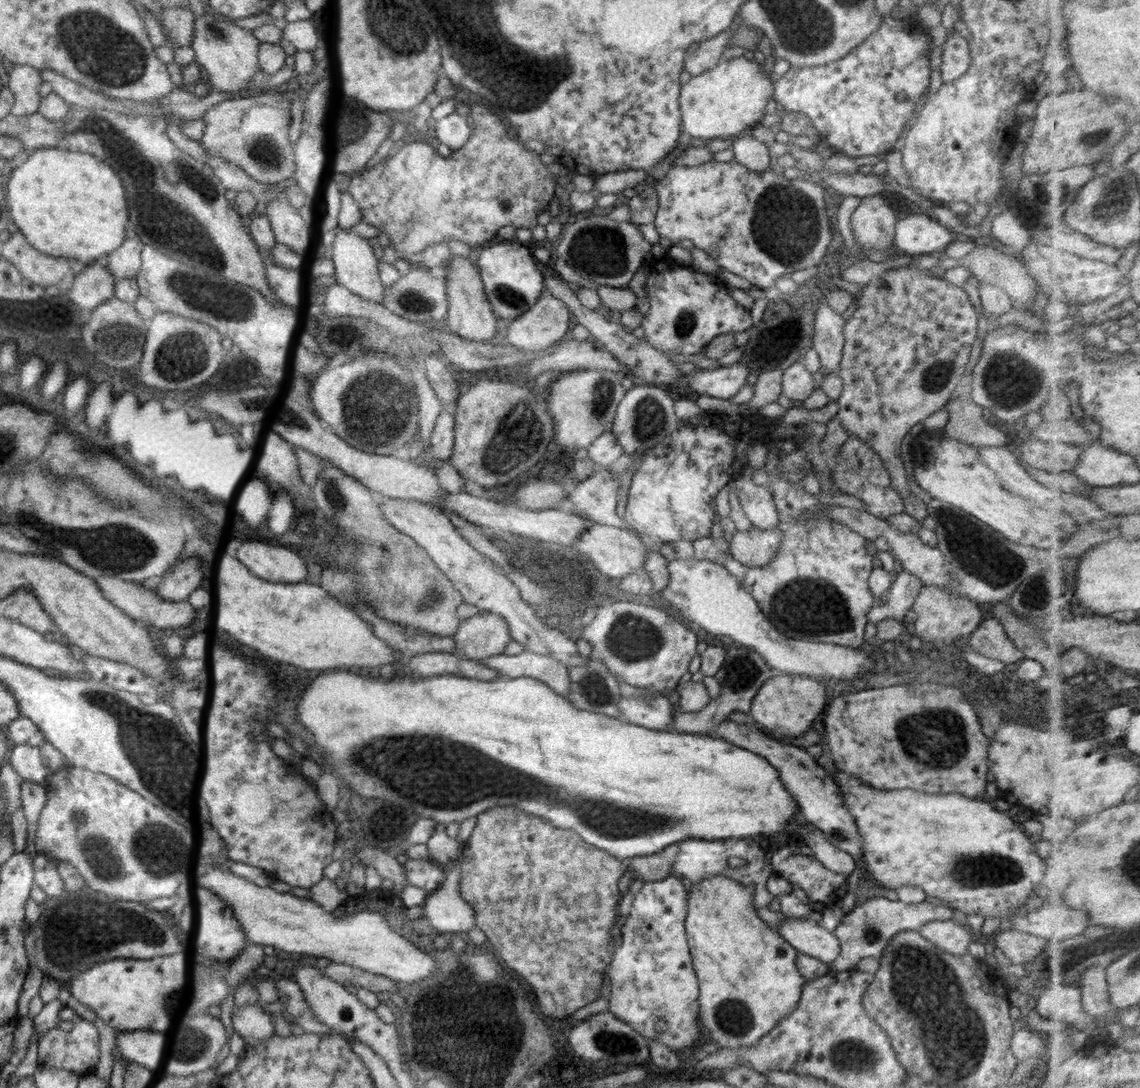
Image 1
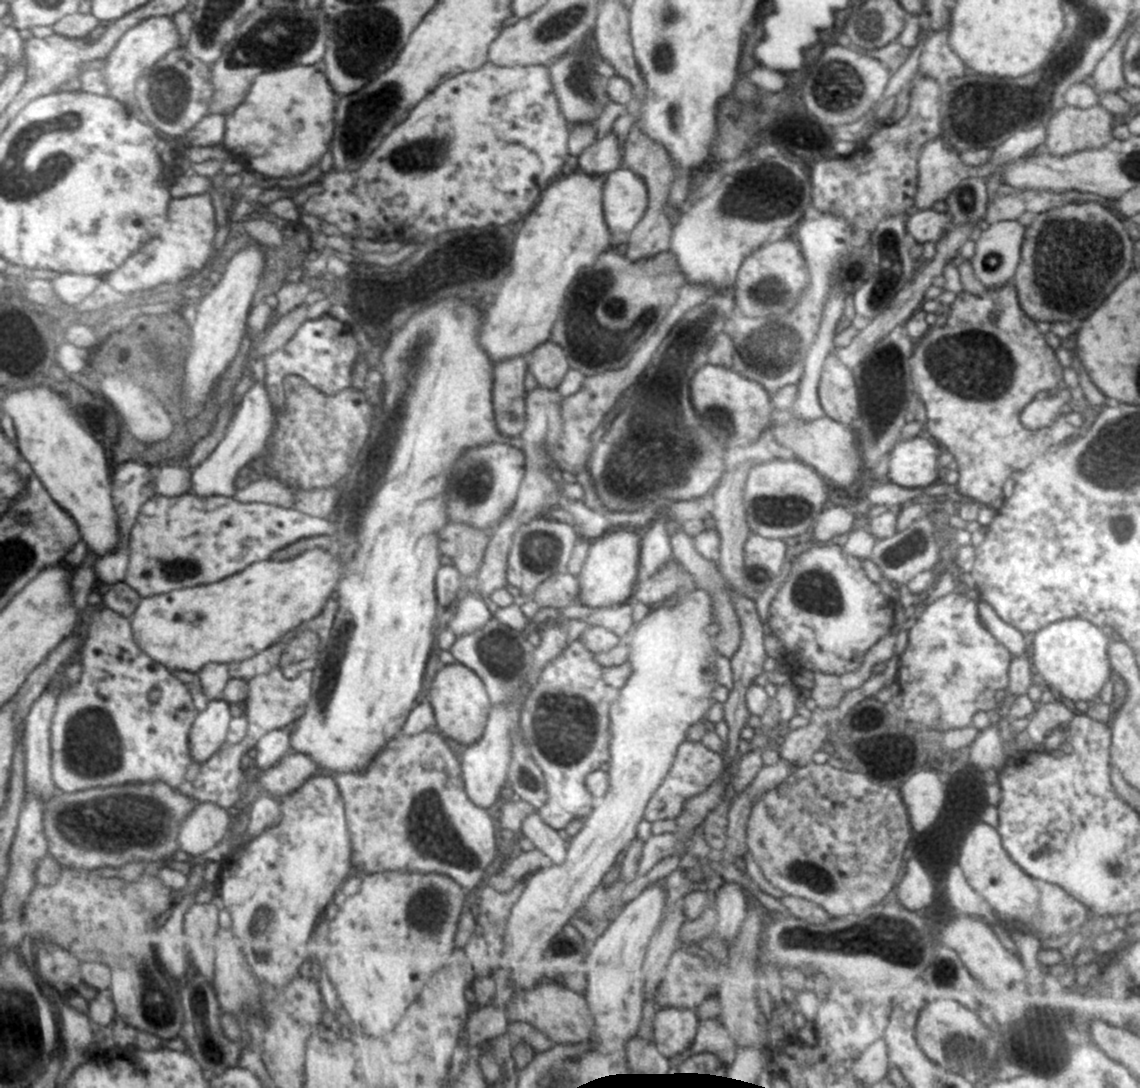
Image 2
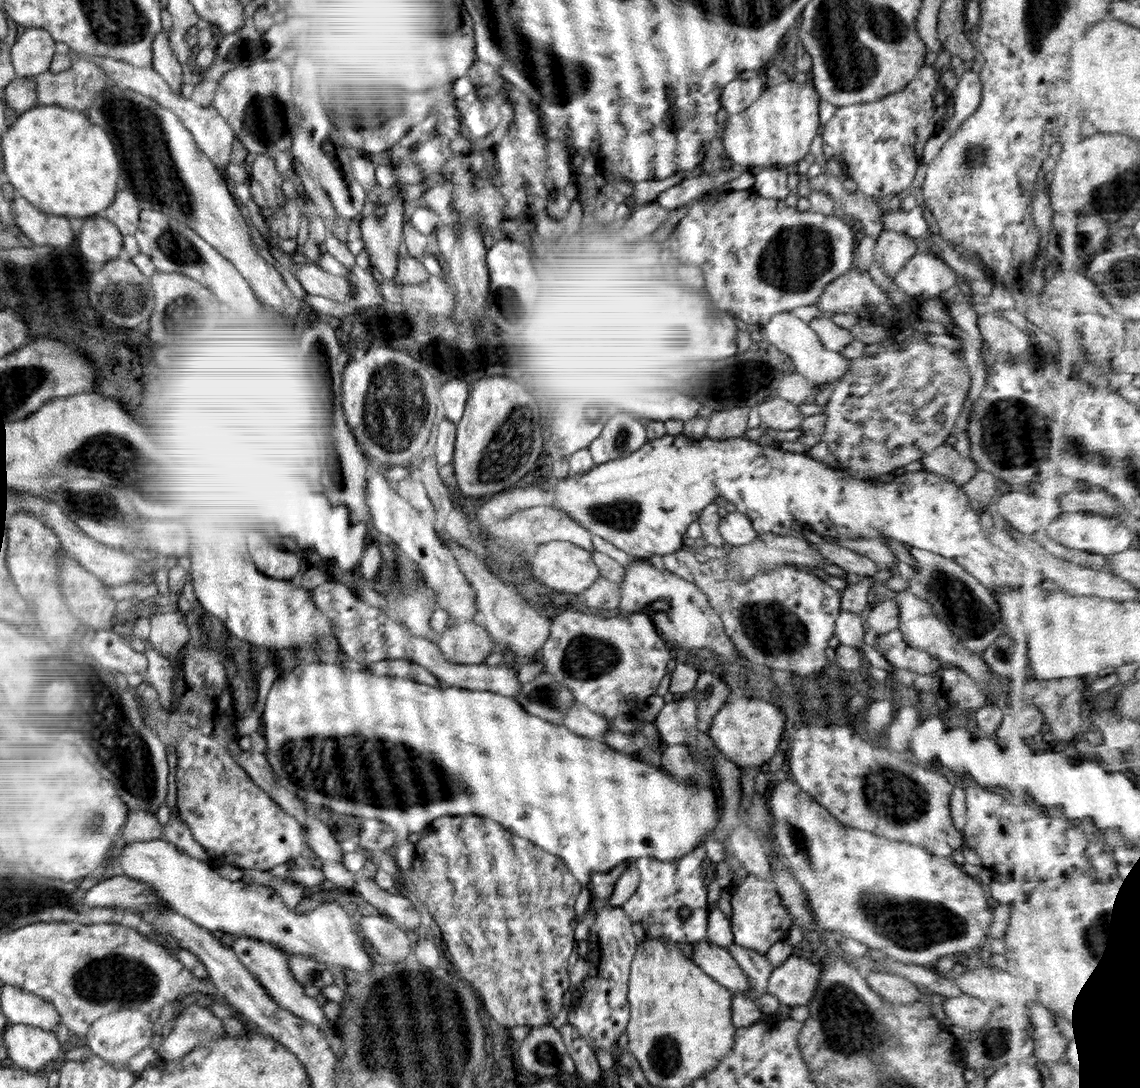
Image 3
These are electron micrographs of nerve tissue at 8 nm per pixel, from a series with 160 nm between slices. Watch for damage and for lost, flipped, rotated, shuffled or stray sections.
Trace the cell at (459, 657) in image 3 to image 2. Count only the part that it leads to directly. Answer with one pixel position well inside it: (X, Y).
(547, 364)

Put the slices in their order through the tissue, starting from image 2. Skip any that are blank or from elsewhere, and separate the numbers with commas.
2, 1, 3

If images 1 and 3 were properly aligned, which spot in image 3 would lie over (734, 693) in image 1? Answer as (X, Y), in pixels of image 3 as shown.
(702, 711)

